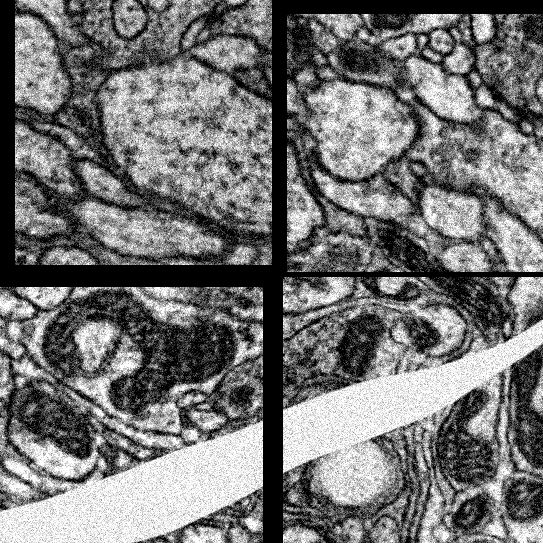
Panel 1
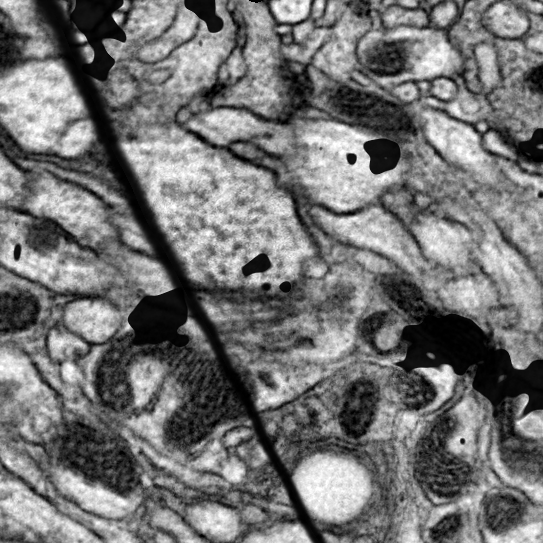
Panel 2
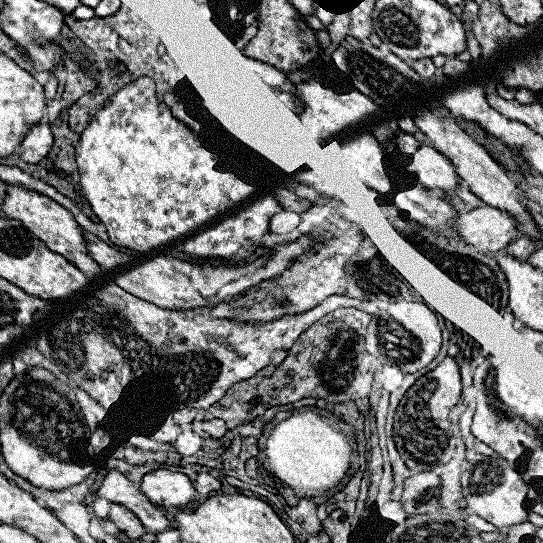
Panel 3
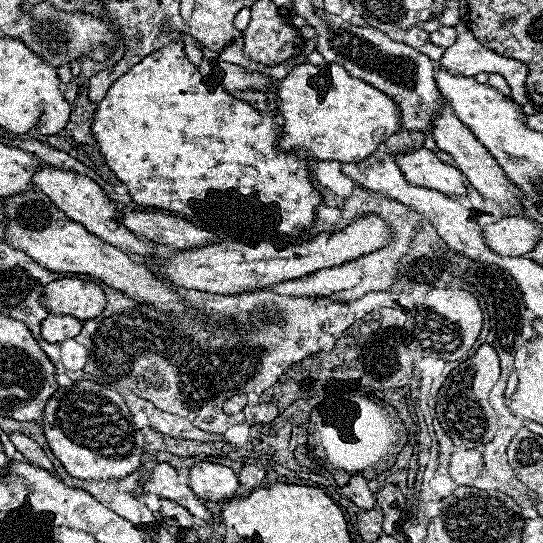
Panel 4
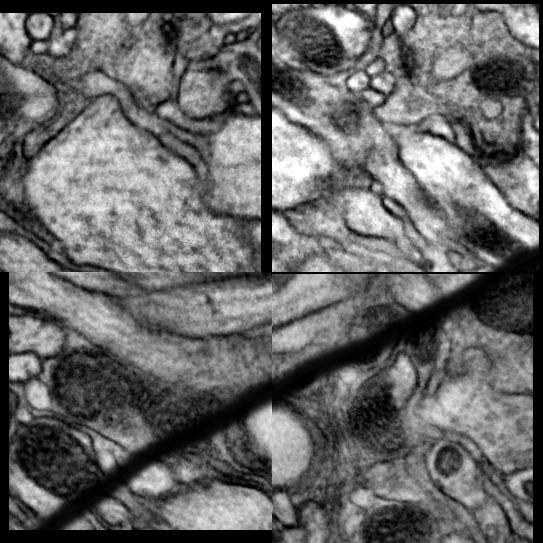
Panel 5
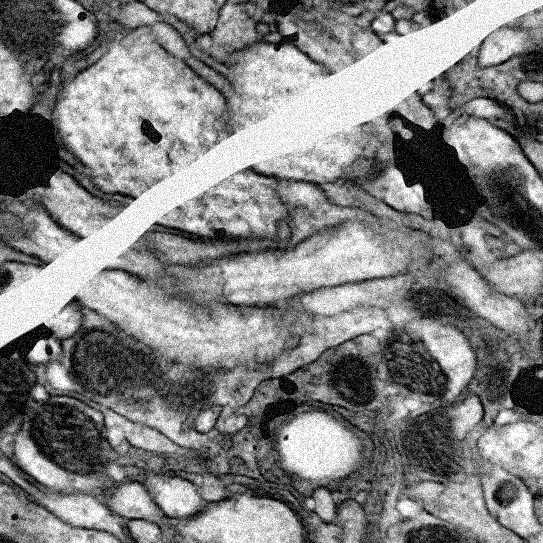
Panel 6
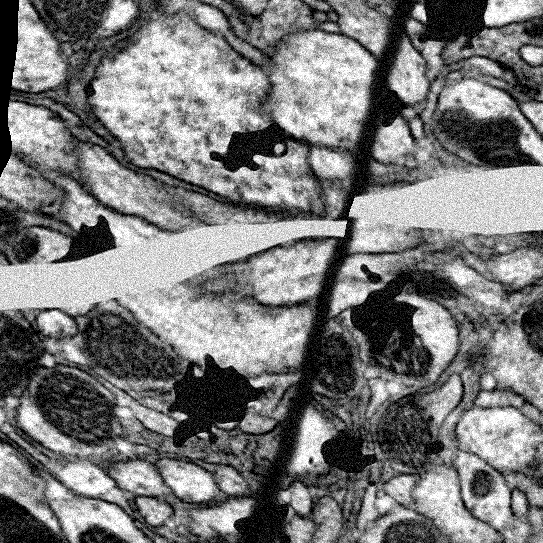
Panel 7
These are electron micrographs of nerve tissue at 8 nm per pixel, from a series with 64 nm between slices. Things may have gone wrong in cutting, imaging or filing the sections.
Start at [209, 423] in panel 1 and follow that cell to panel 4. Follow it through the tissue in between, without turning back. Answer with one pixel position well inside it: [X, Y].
[263, 413]

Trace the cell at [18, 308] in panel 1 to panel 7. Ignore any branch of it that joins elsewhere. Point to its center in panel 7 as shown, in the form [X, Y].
[54, 325]

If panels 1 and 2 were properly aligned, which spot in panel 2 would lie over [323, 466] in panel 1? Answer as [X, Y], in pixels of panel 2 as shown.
[304, 480]

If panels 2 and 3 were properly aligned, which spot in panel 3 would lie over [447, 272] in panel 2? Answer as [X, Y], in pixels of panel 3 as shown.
[447, 205]

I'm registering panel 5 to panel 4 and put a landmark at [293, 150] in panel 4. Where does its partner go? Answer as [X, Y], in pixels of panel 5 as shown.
[231, 208]

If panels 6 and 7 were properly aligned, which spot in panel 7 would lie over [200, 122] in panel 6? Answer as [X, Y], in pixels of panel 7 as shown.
[243, 105]

